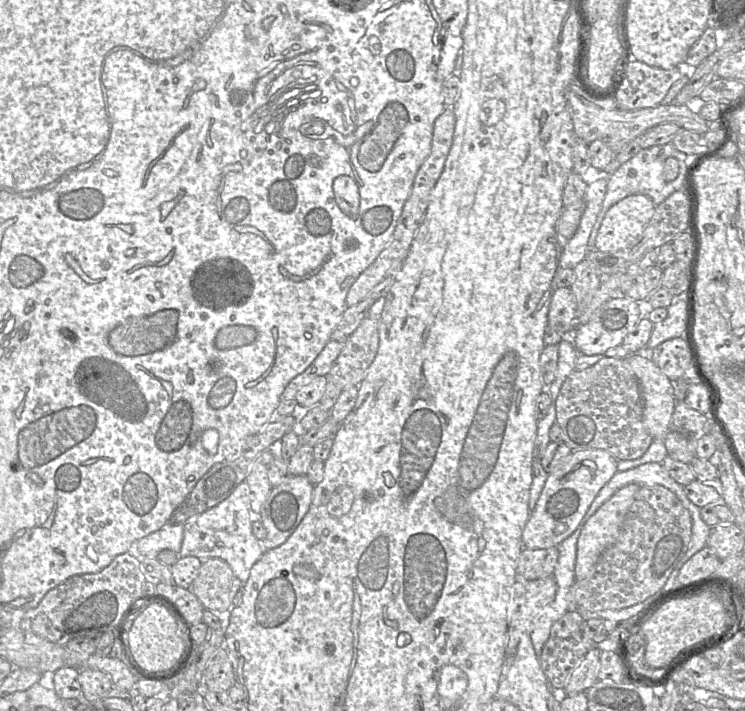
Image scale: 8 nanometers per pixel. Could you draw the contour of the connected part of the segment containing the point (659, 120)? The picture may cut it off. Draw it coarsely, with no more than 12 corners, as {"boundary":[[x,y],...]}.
{"boundary":[[574,80],[565,98],[576,137],[614,154],[663,123],[700,135],[707,122],[686,104],[624,110]]}

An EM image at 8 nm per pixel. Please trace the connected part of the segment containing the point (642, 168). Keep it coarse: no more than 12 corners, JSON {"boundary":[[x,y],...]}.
{"boundary":[[672,143],[642,149],[609,175],[588,252],[606,212],[633,194],[655,205],[681,189],[690,157]]}

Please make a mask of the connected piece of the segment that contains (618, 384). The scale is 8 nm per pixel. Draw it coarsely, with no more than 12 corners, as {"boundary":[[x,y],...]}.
{"boundary":[[622,358],[571,372],[556,422],[572,451],[641,457],[654,441]]}

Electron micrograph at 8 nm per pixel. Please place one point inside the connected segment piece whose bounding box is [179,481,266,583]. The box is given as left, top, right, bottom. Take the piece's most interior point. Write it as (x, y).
(225, 531)

